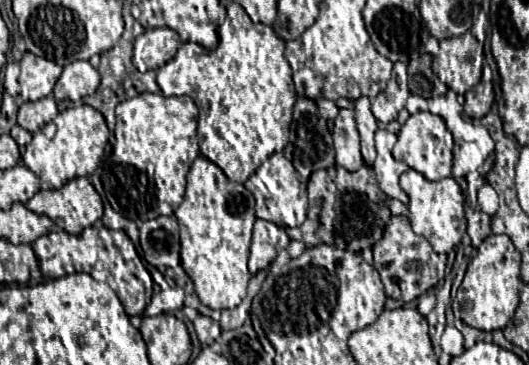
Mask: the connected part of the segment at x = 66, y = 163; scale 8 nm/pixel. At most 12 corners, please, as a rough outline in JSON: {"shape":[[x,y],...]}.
{"shape":[[91,106],[59,112],[21,159],[59,190],[91,176],[109,140]]}

